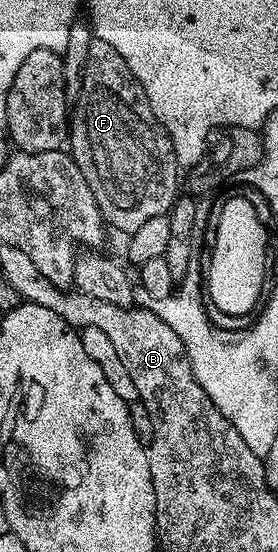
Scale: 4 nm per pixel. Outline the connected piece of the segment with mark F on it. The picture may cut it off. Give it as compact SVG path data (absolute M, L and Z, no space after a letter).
M93 37L90 44L82 88L80 95L74 99L74 109L70 114L70 153L86 176L86 184L90 184L90 192L94 192L100 215L111 229L113 226L116 230L131 232L142 228L146 220L167 214L177 200L178 163L170 136L156 121L138 80L134 80L130 68L126 68L126 60L122 60L122 56L118 56L118 52L114 52L106 40L98 37Z

